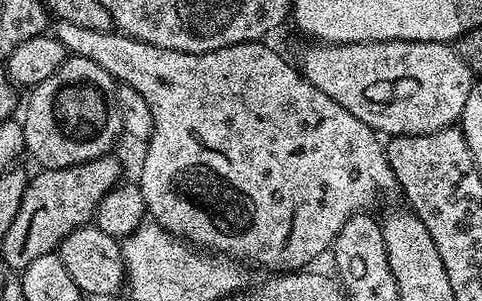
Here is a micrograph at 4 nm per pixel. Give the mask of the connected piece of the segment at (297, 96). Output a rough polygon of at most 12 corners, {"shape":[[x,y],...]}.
{"shape":[[57,20],[151,106],[152,223],[296,272],[398,187],[265,42]]}

